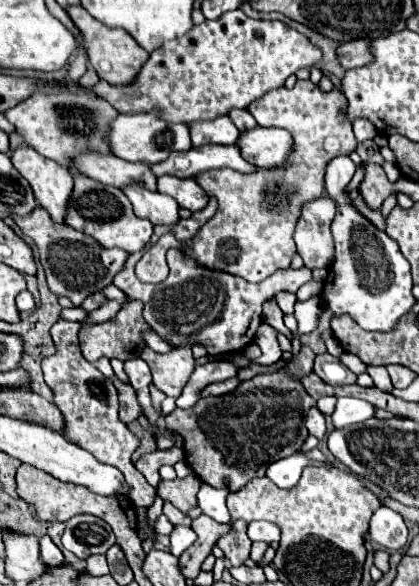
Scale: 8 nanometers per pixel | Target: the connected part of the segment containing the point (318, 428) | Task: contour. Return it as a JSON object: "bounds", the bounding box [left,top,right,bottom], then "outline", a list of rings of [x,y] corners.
{"bounds":[307,406,325,440],"outline":[[[313,406],[307,414],[307,428],[311,434],[315,434],[319,440],[325,436],[325,416],[319,412],[317,406]]]}

